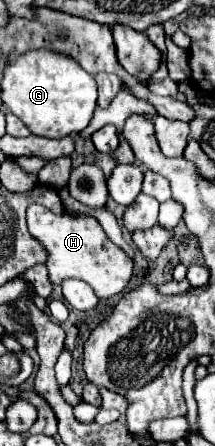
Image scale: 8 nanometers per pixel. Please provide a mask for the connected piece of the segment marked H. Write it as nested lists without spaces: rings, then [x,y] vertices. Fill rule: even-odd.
[[[32,203],[28,207],[28,231],[48,253],[46,269],[54,285],[60,285],[60,281],[72,277],[82,279],[100,299],[114,297],[128,287],[134,265],[126,253],[106,237],[104,229],[94,217],[70,217],[66,213],[56,215],[50,209]]]

